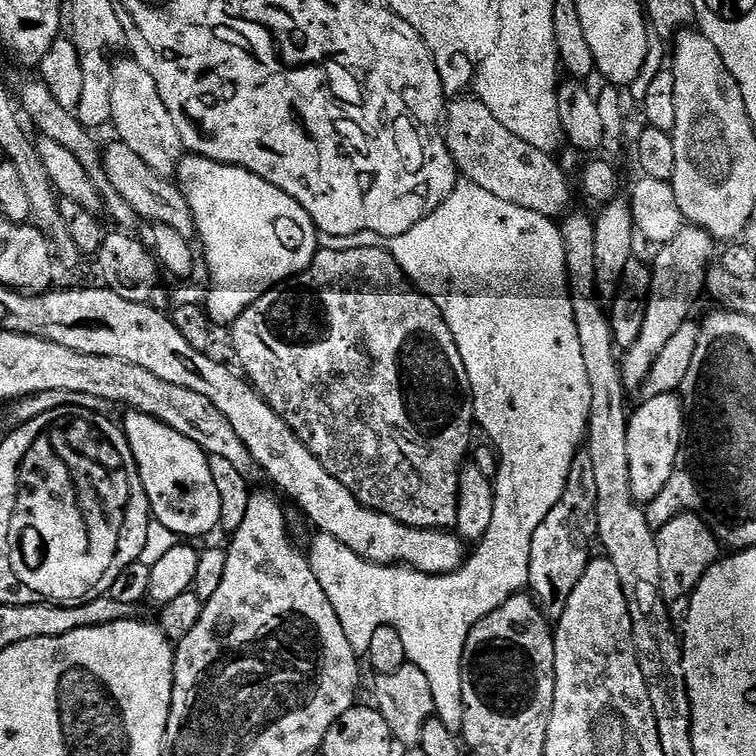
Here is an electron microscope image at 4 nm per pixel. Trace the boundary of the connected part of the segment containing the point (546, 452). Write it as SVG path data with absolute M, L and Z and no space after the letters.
M467 182L457 183L450 198L434 210L414 230L406 230L406 234L401 236L387 237L386 247L388 253L398 262L398 266L408 277L413 288L418 292L429 296L442 310L442 318L446 326L450 326L450 334L454 334L454 342L458 346L458 354L462 354L462 362L466 366L468 381L472 387L472 411L477 425L484 427L484 432L489 436L492 448L498 453L499 468L494 479L496 497L494 498L494 522L492 528L486 530L486 534L475 545L476 553L469 555L460 567L452 572L447 572L441 576L419 572L416 568L407 566L397 566L395 564L375 564L369 560L363 560L350 546L342 546L338 538L316 534L312 540L312 549L307 549L306 555L311 564L314 574L318 578L318 586L326 590L326 598L330 598L330 606L334 606L334 614L338 614L338 622L342 622L342 630L346 630L346 638L350 638L350 646L358 654L367 653L370 646L371 636L374 630L382 627L398 630L401 635L402 643L405 647L407 663L418 666L422 674L426 674L426 679L430 682L430 694L434 694L435 715L451 732L459 733L464 727L464 707L462 706L462 678L460 677L460 667L462 666L462 654L466 646L466 638L470 630L486 614L498 610L502 602L509 600L511 596L523 593L528 588L528 575L530 574L530 546L534 542L534 530L542 526L542 518L554 510L554 502L562 498L562 490L566 486L566 478L570 474L570 462L574 462L576 453L581 451L588 435L588 415L590 414L590 402L592 401L592 387L590 378L586 378L586 362L582 358L582 342L578 342L578 326L574 322L574 310L572 309L572 295L568 292L568 271L566 270L566 248L562 242L560 224L553 217L534 214L534 210L522 210L518 206L510 206L510 202L502 202L502 198L494 198L494 194L489 194L487 190L482 190L482 186L474 186Z

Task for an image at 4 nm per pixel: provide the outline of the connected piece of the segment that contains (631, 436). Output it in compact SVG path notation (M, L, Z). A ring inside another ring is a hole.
M676 394L650 396L643 402L645 404L628 417L626 454L630 454L630 490L637 502L647 506L662 494L676 468L676 455L680 452L686 431L686 413Z

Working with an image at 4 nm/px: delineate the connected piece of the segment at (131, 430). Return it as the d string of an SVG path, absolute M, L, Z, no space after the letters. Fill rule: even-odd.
M125 411L122 427L128 439L142 486L146 490L151 515L162 526L174 530L181 538L204 536L217 531L220 522L220 499L214 487L214 474L210 474L208 453L202 451L186 434L178 434L170 426L158 422L144 412Z

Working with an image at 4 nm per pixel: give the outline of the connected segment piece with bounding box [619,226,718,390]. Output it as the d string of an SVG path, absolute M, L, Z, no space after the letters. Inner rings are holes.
M685 226L670 242L659 245L656 261L651 261L652 287L648 293L646 318L642 322L642 334L638 334L638 342L623 353L619 361L620 373L624 379L625 389L639 389L650 374L658 354L674 338L678 326L689 323L692 307L696 299L705 291L704 280L718 252L717 241L709 236L705 228Z

